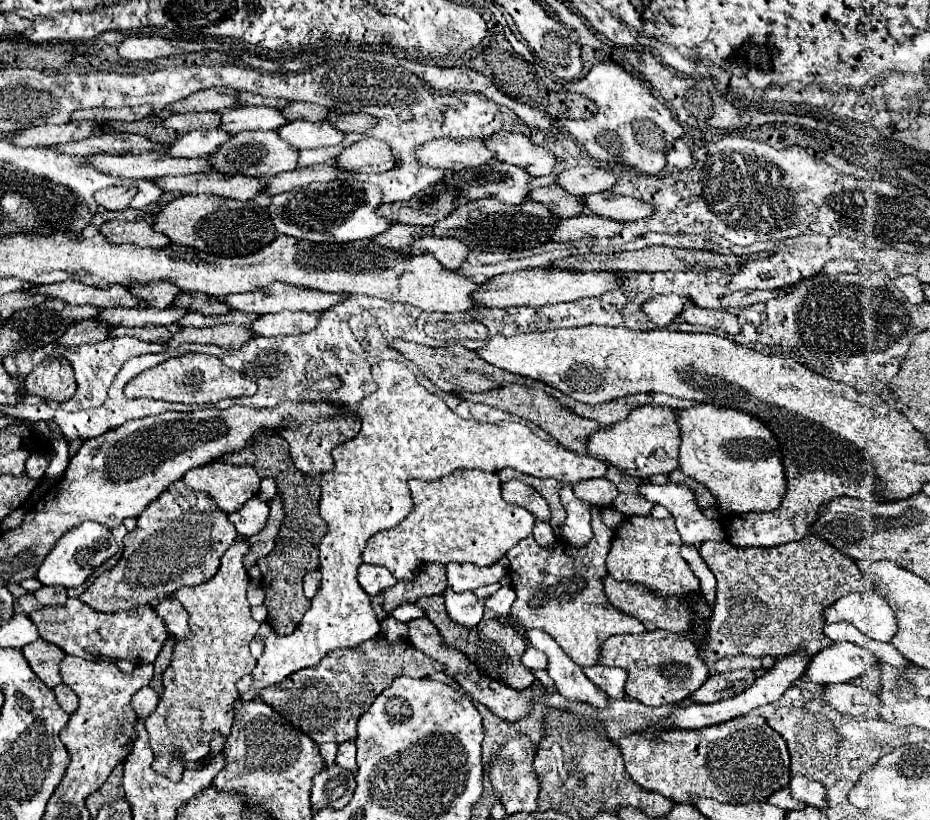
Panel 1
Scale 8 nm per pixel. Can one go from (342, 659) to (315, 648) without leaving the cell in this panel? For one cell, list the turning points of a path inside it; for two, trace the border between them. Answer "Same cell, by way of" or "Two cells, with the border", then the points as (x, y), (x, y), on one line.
Two cells, with the border (288, 677), (304, 668), (316, 666), (326, 654), (334, 650), (355, 648), (358, 644), (362, 644), (362, 642), (374, 638), (374, 636)

